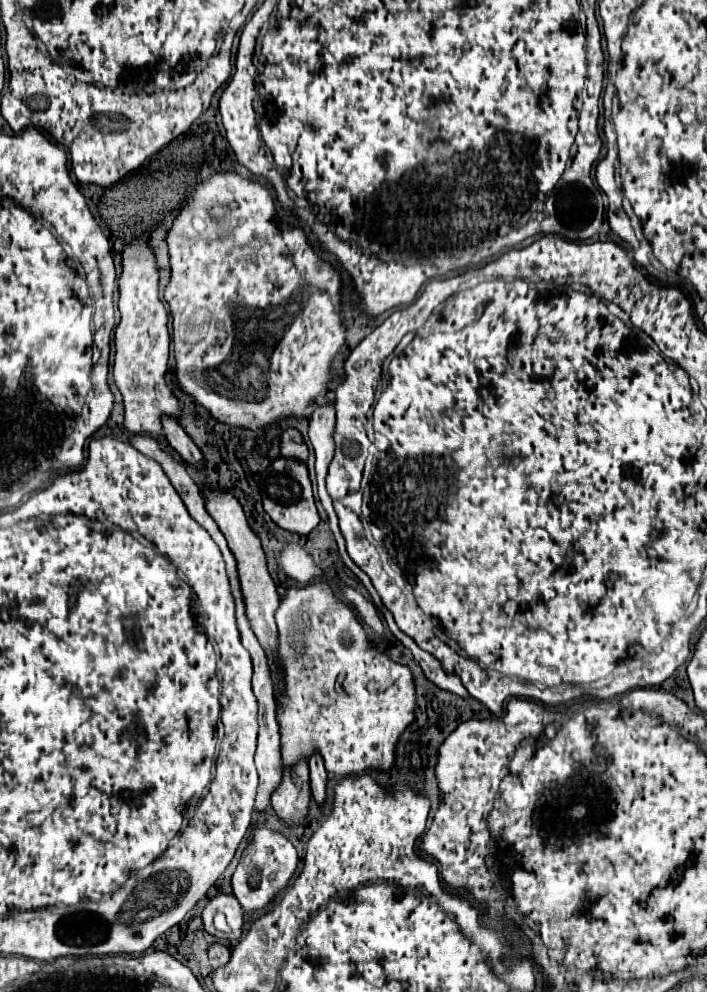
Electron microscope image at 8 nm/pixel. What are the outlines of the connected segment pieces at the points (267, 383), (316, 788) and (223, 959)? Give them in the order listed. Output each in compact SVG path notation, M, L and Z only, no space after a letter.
M216 173L206 183L198 185L188 203L182 207L180 217L174 219L172 229L168 231L168 249L170 249L170 267L172 277L170 285L164 291L164 299L170 305L172 313L172 341L176 357L176 377L186 393L190 393L198 403L202 403L210 413L228 425L234 427L264 427L284 417L304 417L306 407L314 397L326 389L330 381L330 363L338 349L344 345L344 327L340 321L340 275L324 261L320 261L310 247L302 229L276 225L274 219L274 201L266 185L258 181L248 181L236 173Z
M314 751L310 755L310 787L312 787L312 797L316 799L318 805L324 803L326 799L326 769L324 769L324 761L320 757L318 751Z
M212 943L212 945L208 947L208 957L210 957L212 969L218 969L218 967L222 967L222 965L228 963L228 959L230 959L230 949L228 949L226 945L222 945L222 943Z

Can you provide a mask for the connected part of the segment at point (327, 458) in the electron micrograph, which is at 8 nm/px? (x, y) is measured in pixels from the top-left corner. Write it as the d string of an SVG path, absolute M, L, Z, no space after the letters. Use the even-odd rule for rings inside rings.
M326 403L326 405L320 405L312 411L310 415L310 429L308 429L308 437L310 437L310 443L316 451L316 479L318 479L318 497L320 497L320 503L322 507L326 509L328 513L328 523L330 523L330 529L336 537L336 541L342 545L342 537L340 537L340 531L338 531L338 519L336 519L336 513L334 513L334 507L332 507L332 499L330 495L326 493L326 473L328 473L328 463L332 461L332 455L334 455L334 441L332 441L332 431L334 431L334 405Z

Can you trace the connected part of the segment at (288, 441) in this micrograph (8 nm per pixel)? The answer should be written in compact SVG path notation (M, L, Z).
M286 429L280 437L280 451L284 457L296 457L300 461L308 459L308 447L298 433L298 429Z

